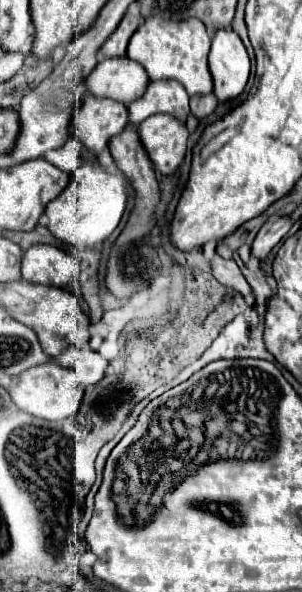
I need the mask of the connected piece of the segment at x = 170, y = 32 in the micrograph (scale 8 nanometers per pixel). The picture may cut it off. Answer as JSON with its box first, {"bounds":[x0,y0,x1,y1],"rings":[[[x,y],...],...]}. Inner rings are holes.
{"bounds":[128,16,212,96],"rings":[[[150,16],[134,34],[128,44],[128,56],[144,64],[150,80],[172,78],[182,82],[190,96],[212,92],[212,74],[208,68],[210,36],[206,26],[196,18],[186,20],[166,20],[160,16]]]}

